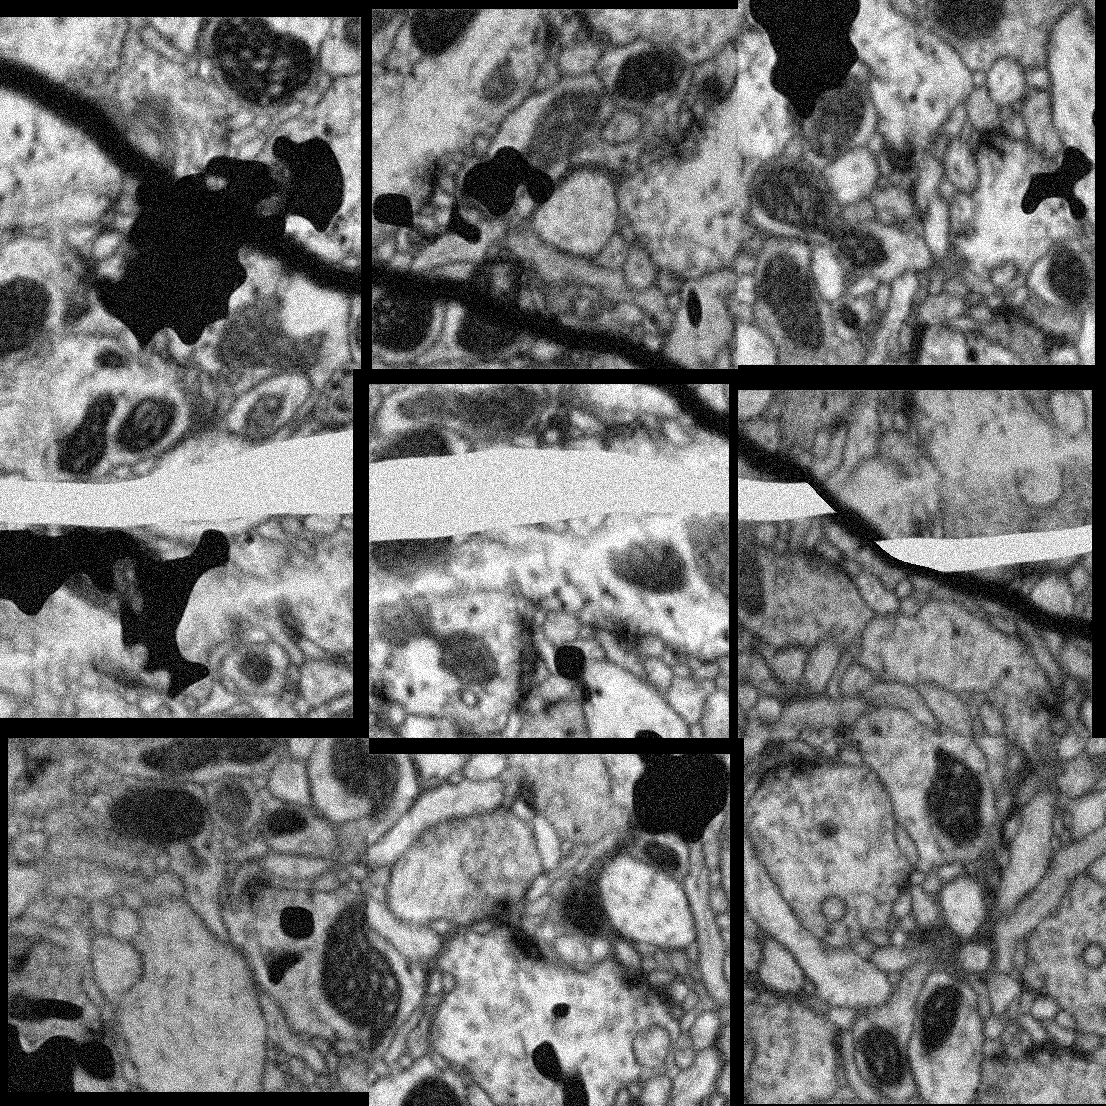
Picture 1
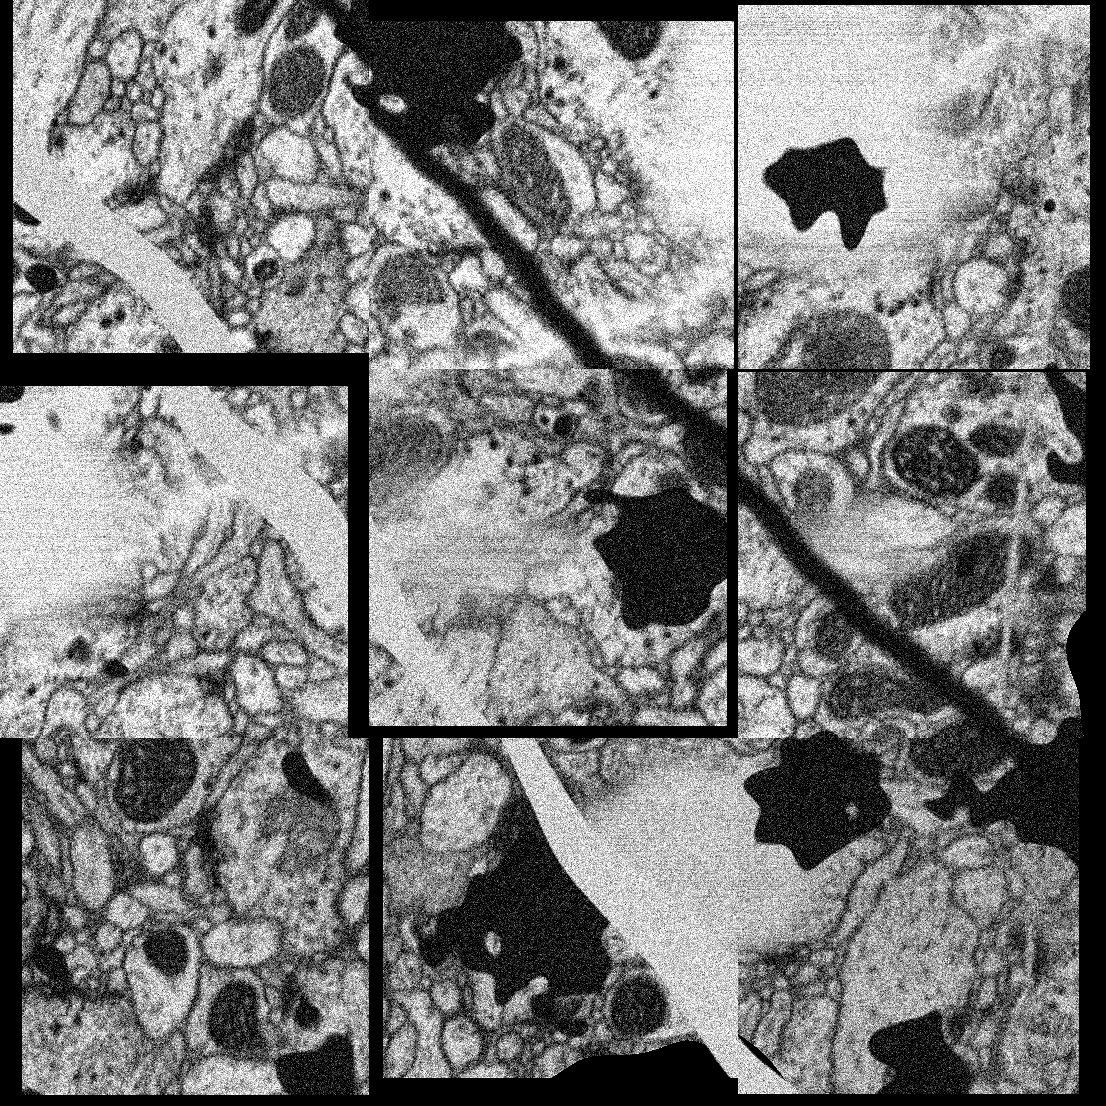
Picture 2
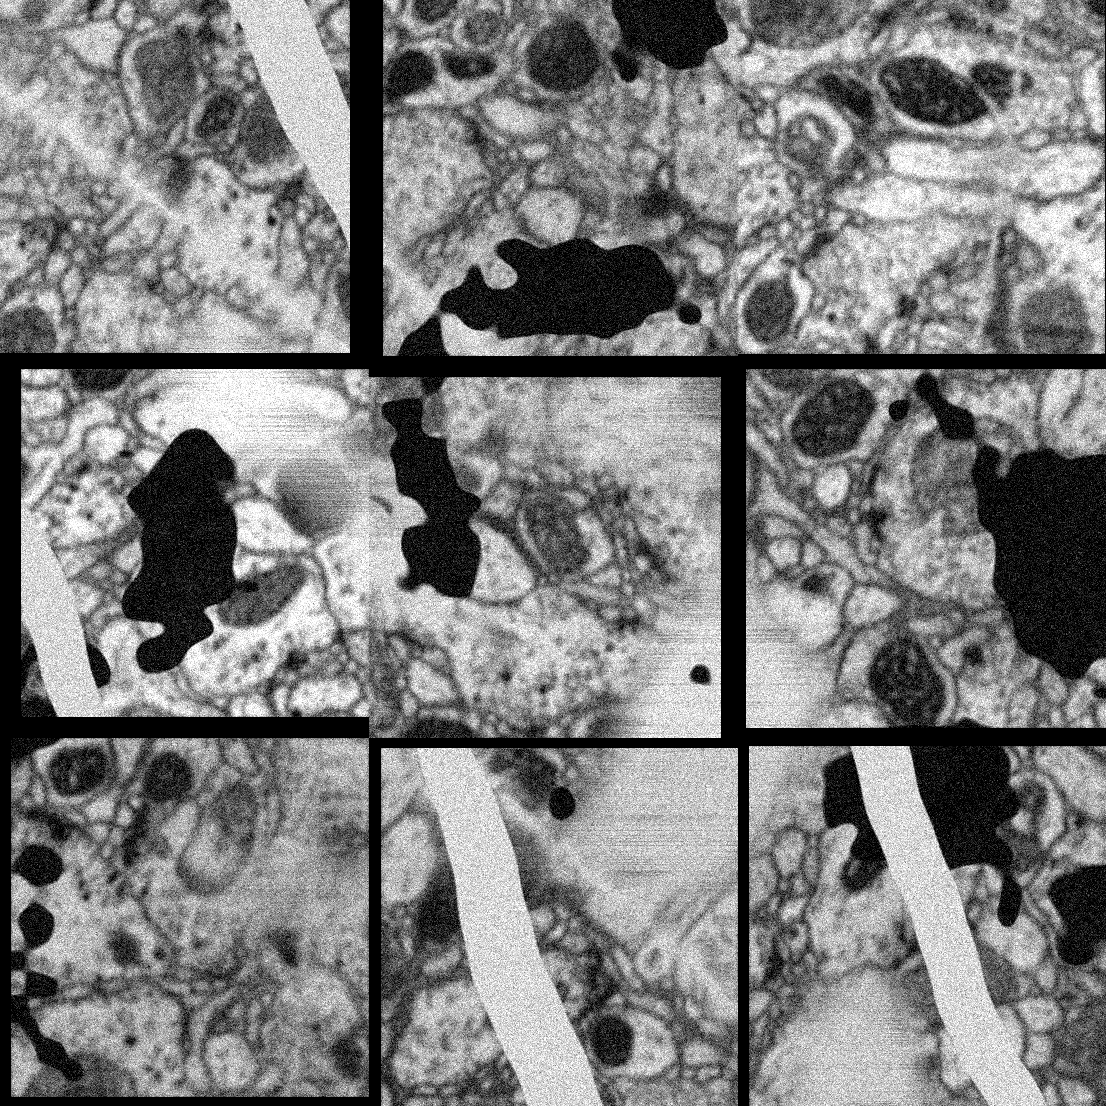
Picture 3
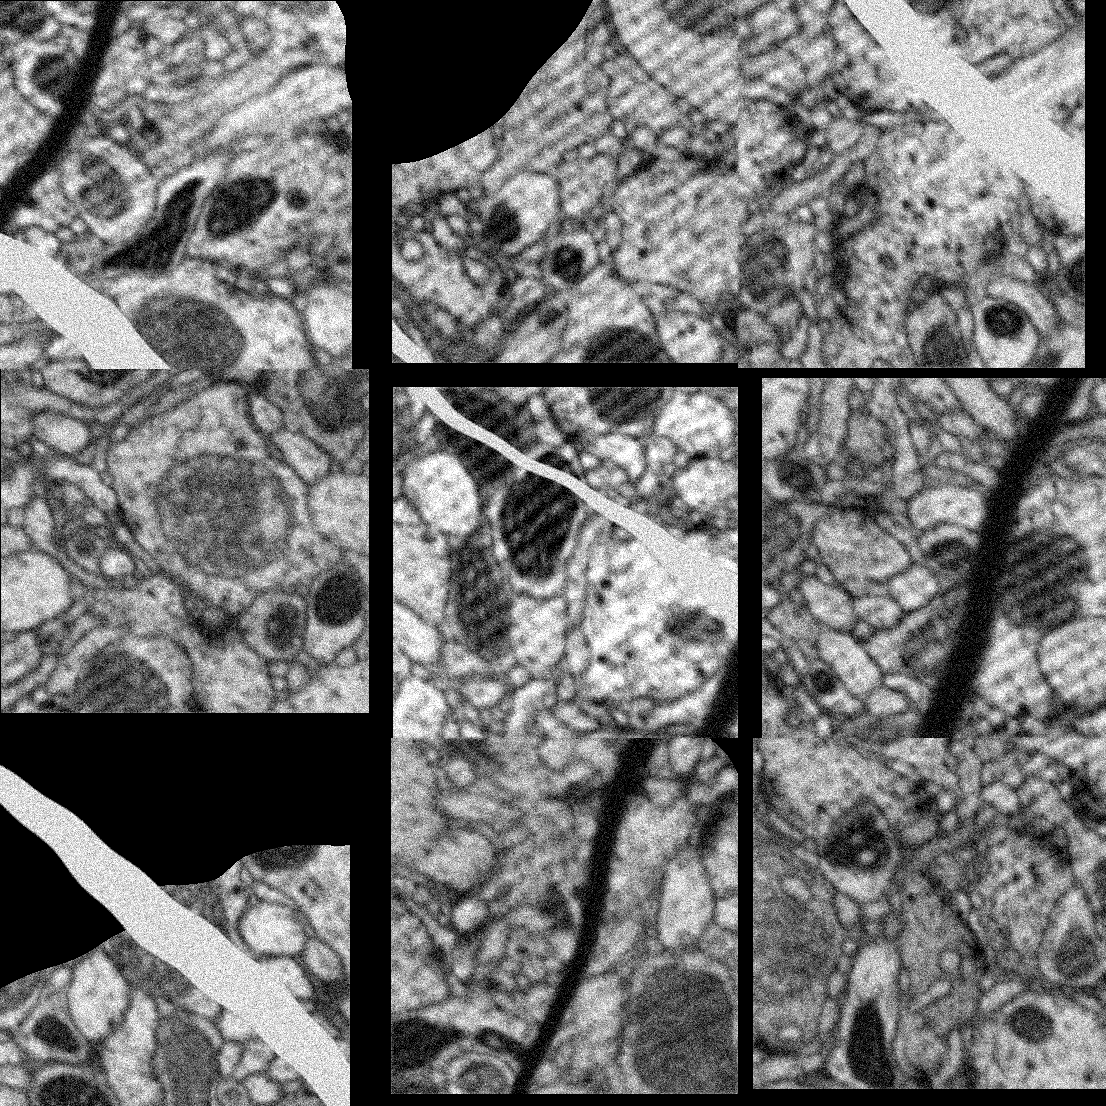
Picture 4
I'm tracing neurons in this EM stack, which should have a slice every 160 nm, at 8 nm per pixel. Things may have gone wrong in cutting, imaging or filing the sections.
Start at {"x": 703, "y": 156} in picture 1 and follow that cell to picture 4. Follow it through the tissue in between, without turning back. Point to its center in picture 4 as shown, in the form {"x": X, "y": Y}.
{"x": 1074, "y": 544}

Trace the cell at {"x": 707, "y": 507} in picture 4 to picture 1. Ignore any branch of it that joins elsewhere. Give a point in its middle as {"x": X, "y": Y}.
{"x": 321, "y": 681}

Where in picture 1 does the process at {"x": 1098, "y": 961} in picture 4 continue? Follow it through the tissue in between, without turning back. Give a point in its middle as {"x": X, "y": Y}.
{"x": 1069, "y": 412}

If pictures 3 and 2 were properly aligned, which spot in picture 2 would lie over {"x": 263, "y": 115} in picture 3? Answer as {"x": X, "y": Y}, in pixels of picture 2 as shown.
{"x": 398, "y": 431}

